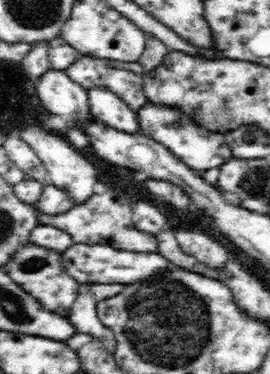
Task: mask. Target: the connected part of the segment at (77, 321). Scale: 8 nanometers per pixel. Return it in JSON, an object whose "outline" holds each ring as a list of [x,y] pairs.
{"outline":[[[118,283],[79,284],[77,297],[71,307],[71,316],[68,318],[76,333],[99,339],[103,343],[103,348],[111,347],[111,351],[115,351],[114,333],[99,320],[97,305],[98,302],[117,295],[123,288],[123,284]]]}

